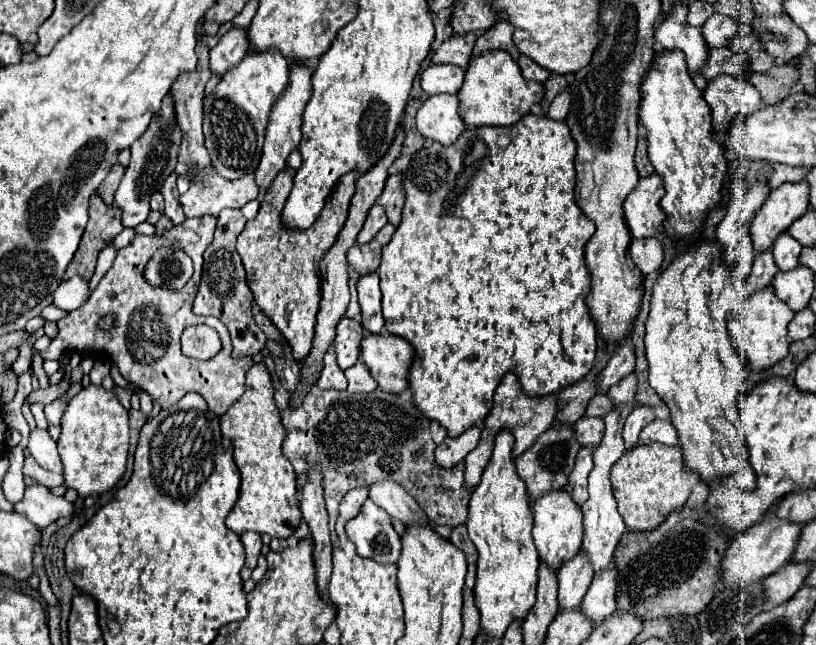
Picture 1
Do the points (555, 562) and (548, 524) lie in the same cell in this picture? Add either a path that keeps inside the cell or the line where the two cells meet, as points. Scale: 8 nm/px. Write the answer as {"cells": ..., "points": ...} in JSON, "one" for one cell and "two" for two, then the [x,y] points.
{"cells":"one","points":[[553,553]]}

